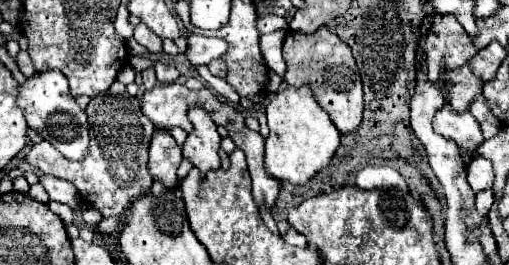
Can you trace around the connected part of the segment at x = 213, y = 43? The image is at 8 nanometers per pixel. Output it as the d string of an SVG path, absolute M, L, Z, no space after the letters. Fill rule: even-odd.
M191 33L189 35L189 47L187 47L185 57L193 65L207 65L213 59L221 59L225 55L225 51L227 51L227 43L223 39Z

